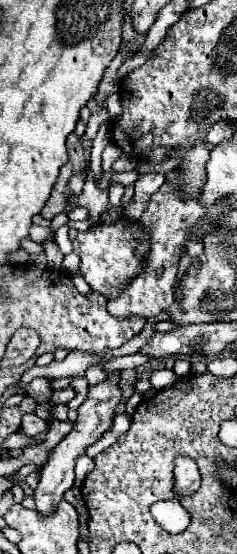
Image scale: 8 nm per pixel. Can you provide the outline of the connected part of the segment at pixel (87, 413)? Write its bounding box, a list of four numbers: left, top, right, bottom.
[34,372,122,514]

